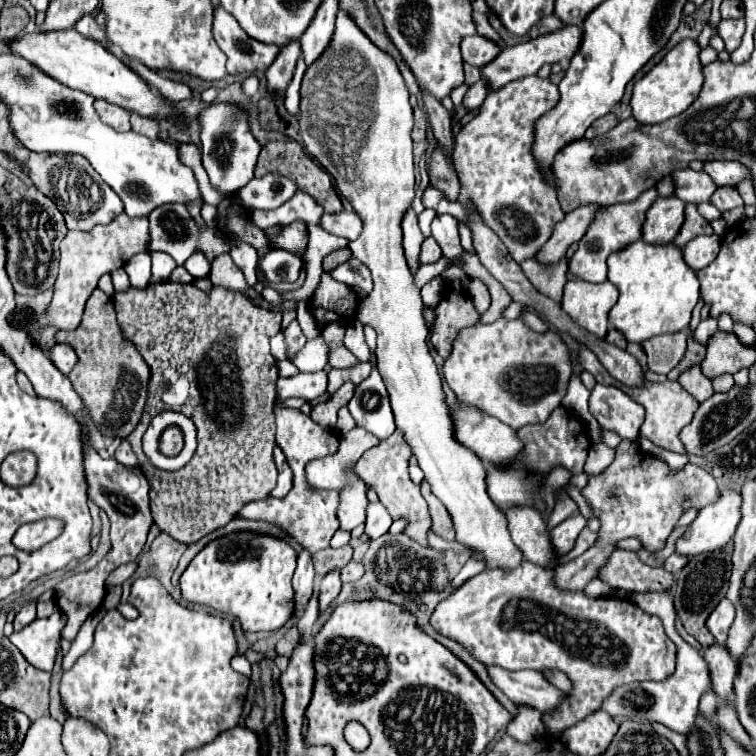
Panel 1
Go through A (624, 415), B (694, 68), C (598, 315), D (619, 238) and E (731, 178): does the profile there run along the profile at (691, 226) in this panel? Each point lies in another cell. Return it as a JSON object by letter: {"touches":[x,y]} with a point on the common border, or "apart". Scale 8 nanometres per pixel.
{"A":"apart","B":"apart","C":"apart","D":"apart","E":"apart"}

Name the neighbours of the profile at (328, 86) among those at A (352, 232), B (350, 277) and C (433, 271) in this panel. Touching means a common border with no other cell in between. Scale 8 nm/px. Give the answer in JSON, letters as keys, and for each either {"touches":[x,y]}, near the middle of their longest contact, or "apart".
{"A":{"touches":[359,220]},"B":{"touches":[368,269]},"C":{"touches":[414,281]}}

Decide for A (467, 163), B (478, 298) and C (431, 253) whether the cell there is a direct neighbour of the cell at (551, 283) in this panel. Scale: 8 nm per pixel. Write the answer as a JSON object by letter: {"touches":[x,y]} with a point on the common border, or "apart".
{"A":{"touches":[526,259]},"B":"apart","C":"apart"}

